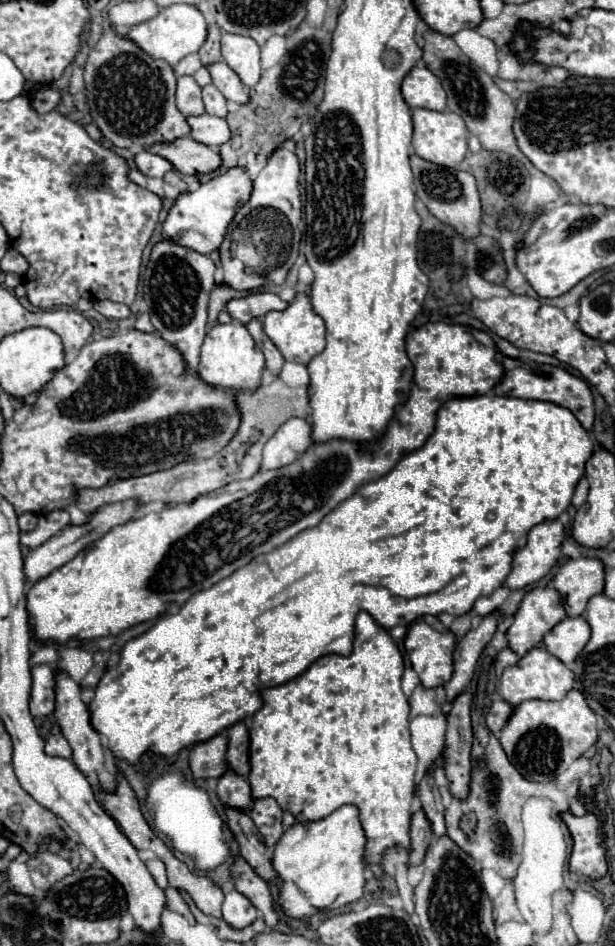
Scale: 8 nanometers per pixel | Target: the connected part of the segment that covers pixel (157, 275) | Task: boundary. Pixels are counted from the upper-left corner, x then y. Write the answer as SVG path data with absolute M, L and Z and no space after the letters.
M166 240L154 246L144 272L144 300L150 308L154 328L166 342L180 350L188 374L194 374L200 362L200 346L206 336L208 300L214 286L214 262L210 260L210 256L198 254L190 248L182 248Z

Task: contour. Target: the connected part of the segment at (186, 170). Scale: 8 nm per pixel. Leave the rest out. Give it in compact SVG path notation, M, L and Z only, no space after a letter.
M184 136L170 144L154 144L150 150L170 160L170 164L182 174L210 174L222 164L222 158L216 150L194 142L190 136Z

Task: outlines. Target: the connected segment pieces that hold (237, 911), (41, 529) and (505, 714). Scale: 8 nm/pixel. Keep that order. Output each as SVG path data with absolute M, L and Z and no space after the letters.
M228 890L222 902L222 918L234 928L244 928L258 918L258 910L244 894L238 890Z
M52 510L50 514L42 514L38 516L38 526L36 530L24 534L20 538L20 542L28 548L38 548L40 544L44 544L50 536L56 536L62 528L66 528L70 524L70 512L68 510Z
M496 700L496 702L492 704L488 716L486 716L486 726L490 728L490 732L500 734L502 726L508 722L510 714L512 714L512 706L510 706L508 702L504 702L504 700Z

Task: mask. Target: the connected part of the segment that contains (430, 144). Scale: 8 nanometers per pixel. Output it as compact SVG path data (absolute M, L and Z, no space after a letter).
M414 108L412 120L414 120L412 148L420 158L434 162L434 164L440 164L440 166L446 166L446 168L452 168L452 166L462 162L462 158L466 156L468 144L466 144L466 126L464 126L464 120L458 114Z

